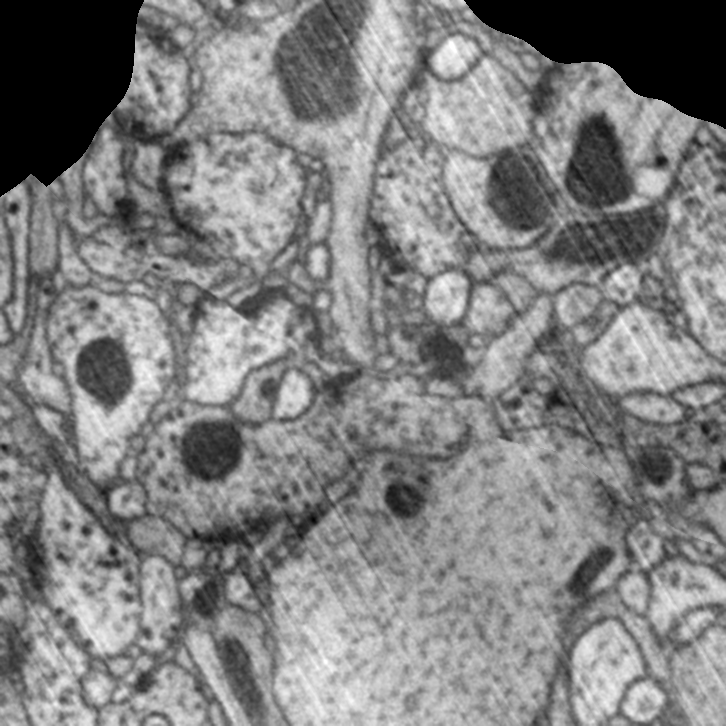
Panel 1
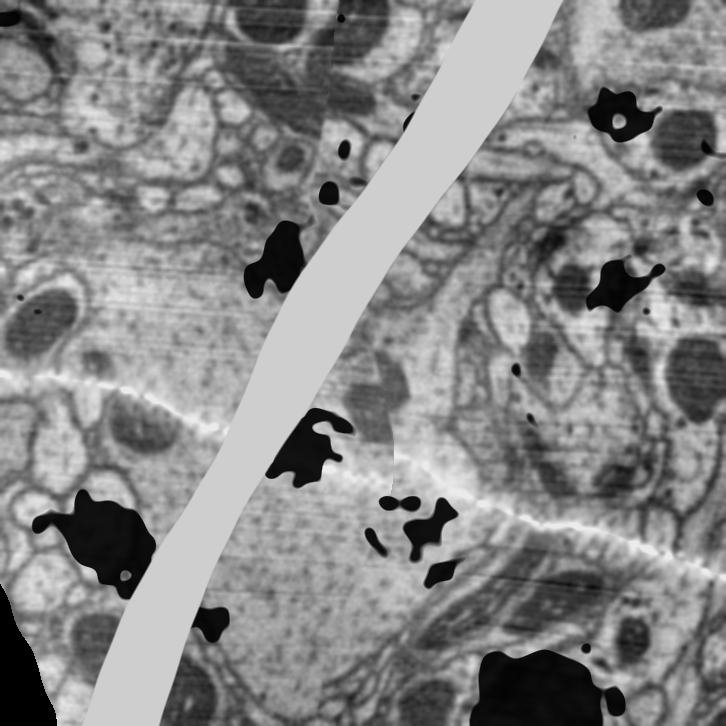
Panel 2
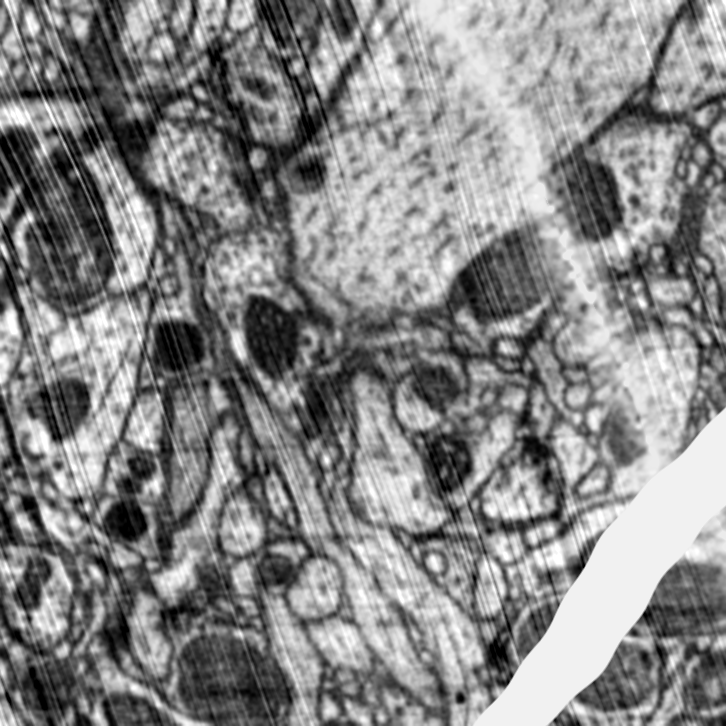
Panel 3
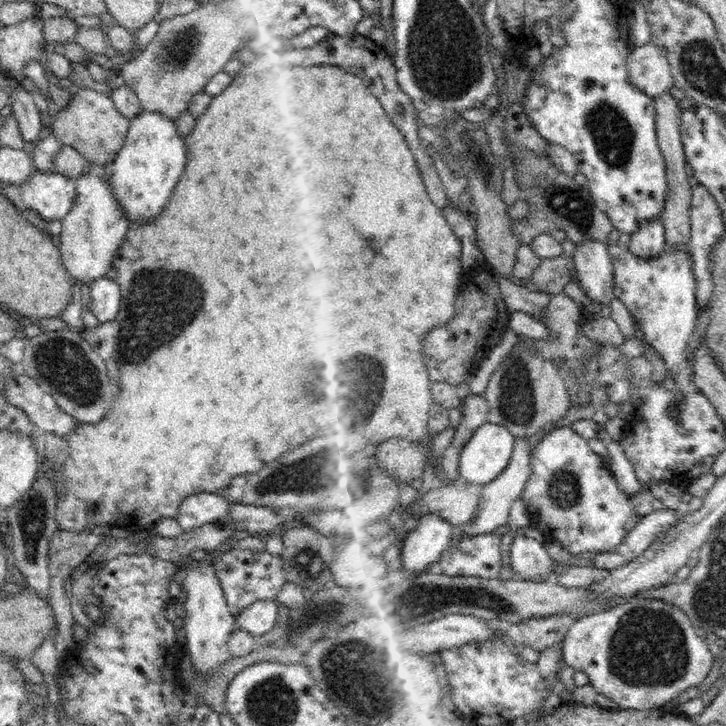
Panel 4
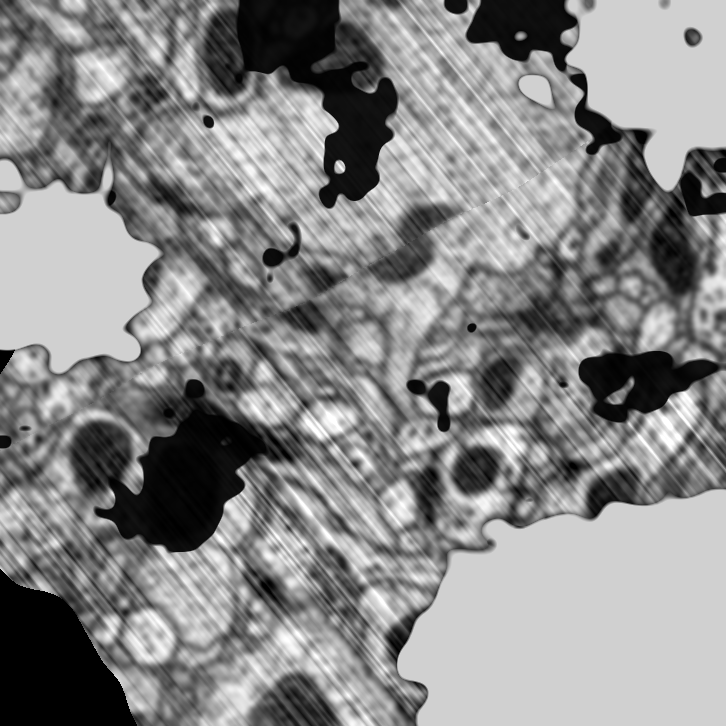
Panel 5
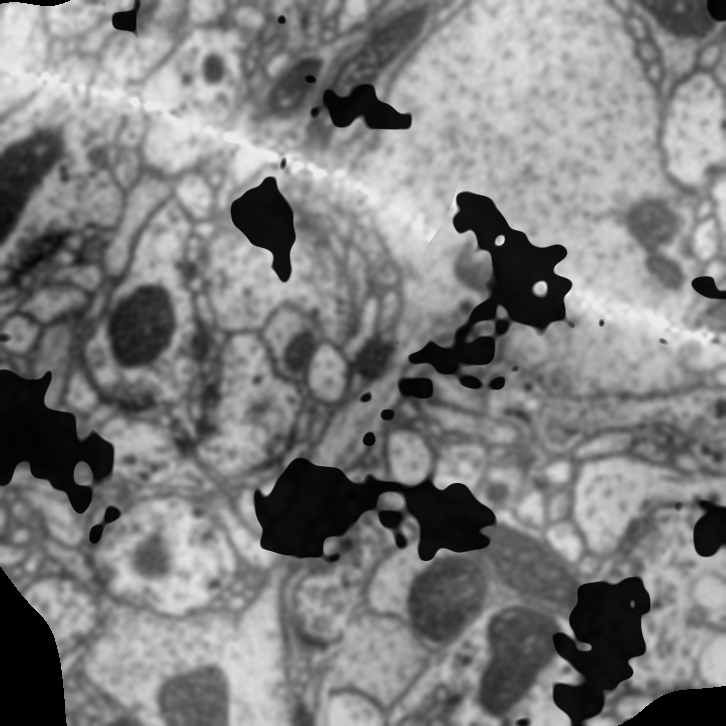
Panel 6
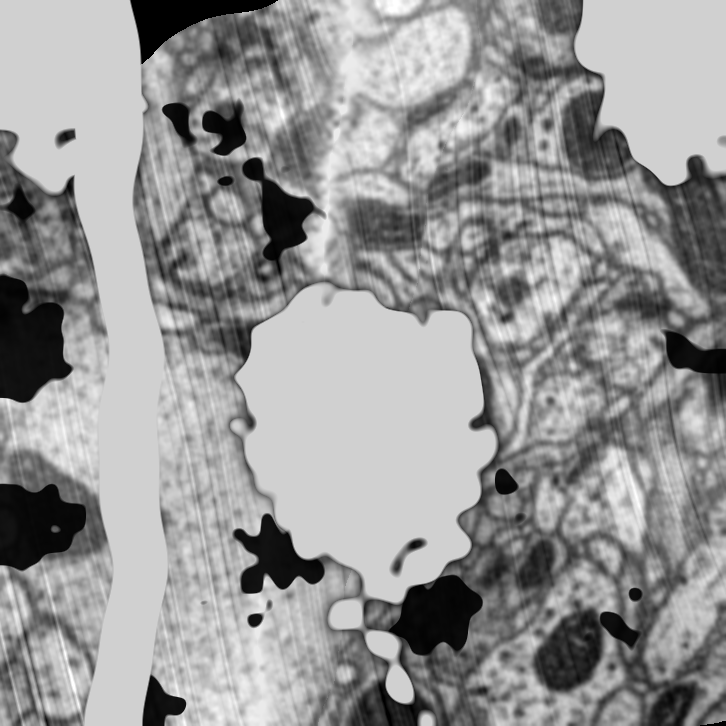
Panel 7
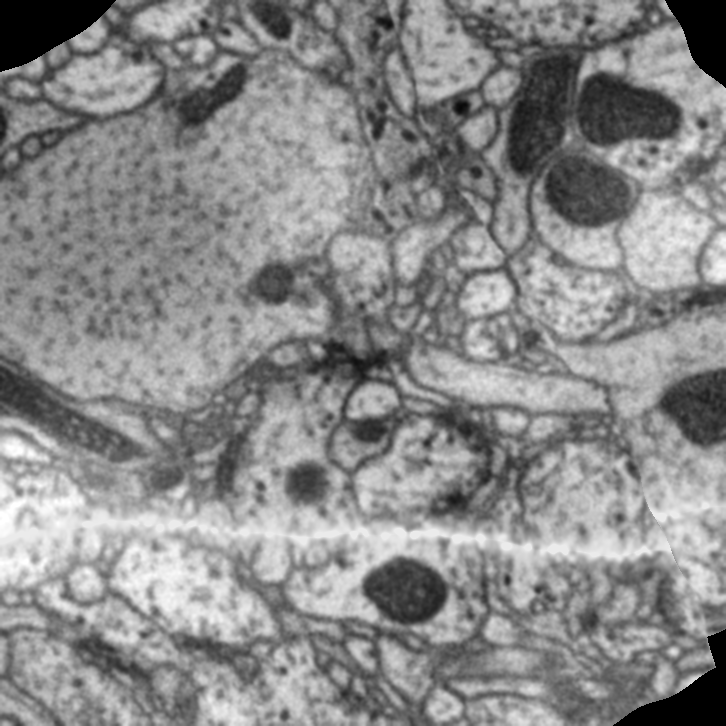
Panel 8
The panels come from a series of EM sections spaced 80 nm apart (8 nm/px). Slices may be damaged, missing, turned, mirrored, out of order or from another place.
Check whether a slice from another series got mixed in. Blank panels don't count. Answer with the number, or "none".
3

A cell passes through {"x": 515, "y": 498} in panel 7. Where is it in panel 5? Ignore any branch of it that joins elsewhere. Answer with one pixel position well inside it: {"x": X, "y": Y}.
{"x": 624, "y": 315}

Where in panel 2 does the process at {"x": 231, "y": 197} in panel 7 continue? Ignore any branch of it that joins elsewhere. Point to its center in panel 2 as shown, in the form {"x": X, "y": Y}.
{"x": 234, "y": 109}

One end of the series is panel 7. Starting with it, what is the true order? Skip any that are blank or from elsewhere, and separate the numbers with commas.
7, 4, 5, 2, 6, 8, 1

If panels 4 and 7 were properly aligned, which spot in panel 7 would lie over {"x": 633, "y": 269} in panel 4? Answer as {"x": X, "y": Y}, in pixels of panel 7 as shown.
{"x": 586, "y": 515}

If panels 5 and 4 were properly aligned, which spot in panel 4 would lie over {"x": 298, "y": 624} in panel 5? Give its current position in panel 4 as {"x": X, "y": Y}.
{"x": 542, "y": 718}

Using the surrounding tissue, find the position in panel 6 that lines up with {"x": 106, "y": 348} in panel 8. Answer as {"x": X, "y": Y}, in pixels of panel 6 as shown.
{"x": 427, "y": 117}

